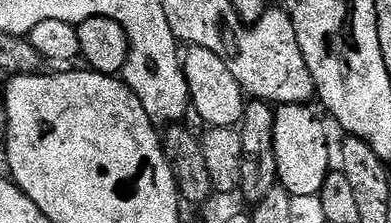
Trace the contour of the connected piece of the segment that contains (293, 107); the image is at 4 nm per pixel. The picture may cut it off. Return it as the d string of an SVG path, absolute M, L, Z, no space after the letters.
M285 103L275 107L277 183L295 197L318 195L321 185L325 185L325 177L333 170L333 147L327 144L327 131L311 109L301 103Z

